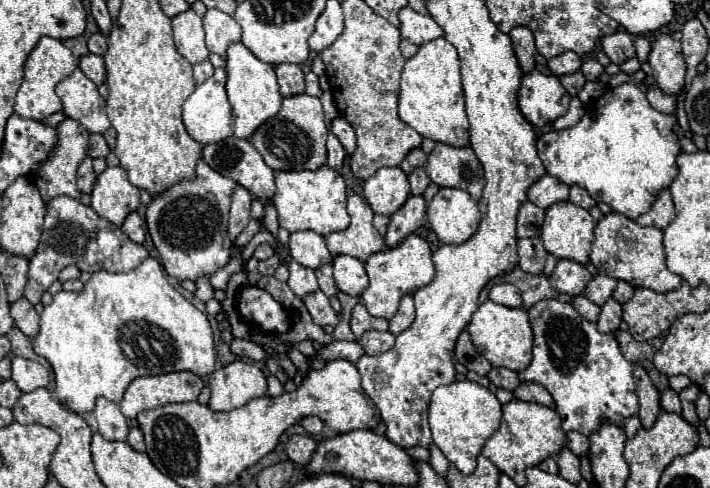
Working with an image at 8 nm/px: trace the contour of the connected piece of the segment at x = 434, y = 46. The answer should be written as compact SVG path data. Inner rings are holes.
M436 38L418 48L418 52L406 60L400 80L398 100L400 120L412 126L422 138L444 142L452 146L468 144L468 118L464 112L464 92L460 82L460 62L456 48L446 38Z

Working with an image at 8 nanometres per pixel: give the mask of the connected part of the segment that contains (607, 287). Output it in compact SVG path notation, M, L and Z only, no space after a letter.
M594 276L590 282L588 282L588 286L586 286L586 292L584 292L584 296L586 298L590 298L596 306L602 306L610 296L612 296L612 292L614 292L614 288L616 288L616 278L610 278L610 276Z

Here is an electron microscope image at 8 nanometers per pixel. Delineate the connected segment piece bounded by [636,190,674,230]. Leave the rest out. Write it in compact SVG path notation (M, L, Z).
M662 190L656 198L656 202L652 204L652 208L642 214L636 222L640 226L654 226L654 228L660 228L664 230L670 222L674 220L674 202L672 202L672 196L668 190Z

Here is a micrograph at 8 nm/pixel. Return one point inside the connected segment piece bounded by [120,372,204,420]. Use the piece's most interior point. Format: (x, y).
(144, 393)

